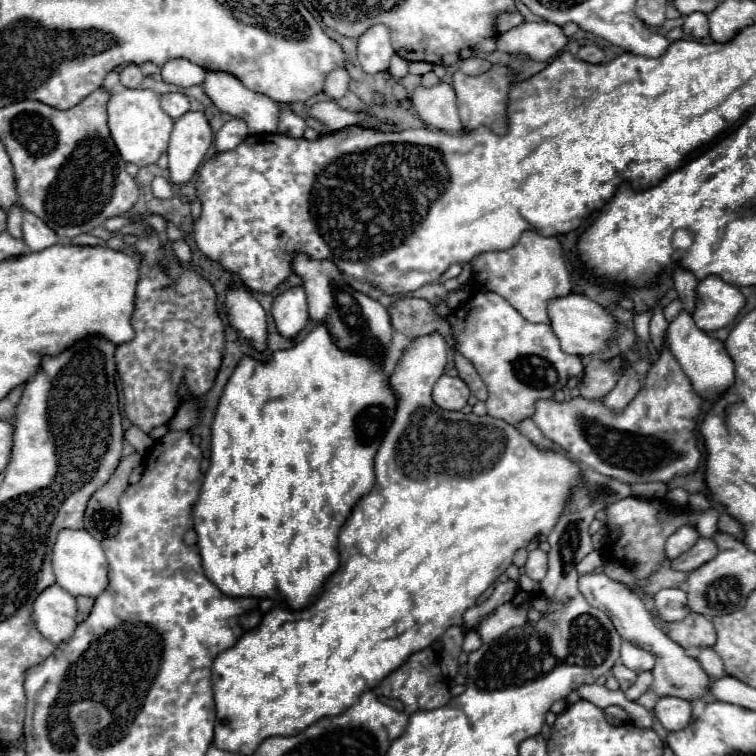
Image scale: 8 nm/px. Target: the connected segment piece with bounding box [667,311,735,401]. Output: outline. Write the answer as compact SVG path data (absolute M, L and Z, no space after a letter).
M681 311L675 321L671 321L669 329L667 329L667 341L669 341L669 349L675 355L675 359L679 361L681 369L685 371L685 375L689 377L693 389L709 399L709 401L717 401L727 389L733 387L735 383L735 371L733 371L733 359L729 357L729 353L725 351L723 341L709 337L705 331L701 331L693 317L687 311Z

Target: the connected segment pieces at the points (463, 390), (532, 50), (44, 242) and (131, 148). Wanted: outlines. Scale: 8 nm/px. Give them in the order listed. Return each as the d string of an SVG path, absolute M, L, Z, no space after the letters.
M441 375L433 387L433 401L441 409L461 411L467 405L467 399L469 399L469 387L459 377Z
M521 23L499 35L497 49L511 55L527 55L533 61L547 61L567 45L559 25L553 23Z
M25 211L23 215L23 241L31 251L43 251L51 245L57 245L61 239L53 229L49 229L37 215Z
M121 89L111 95L107 111L111 137L121 157L139 167L157 163L157 159L167 151L167 141L173 129L173 119L159 105L159 95L151 89Z

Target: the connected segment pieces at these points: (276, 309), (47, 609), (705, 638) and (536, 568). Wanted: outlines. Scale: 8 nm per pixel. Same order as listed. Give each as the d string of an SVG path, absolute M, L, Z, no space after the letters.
M293 287L275 297L271 311L277 331L281 337L295 337L309 321L307 315L307 299L303 287Z
M51 585L35 599L31 615L39 633L53 643L71 639L77 627L75 597L59 585Z
M689 613L683 621L677 623L661 623L661 627L667 631L667 635L677 641L681 647L711 647L715 643L715 629L711 619L705 615L693 615Z
M533 549L529 551L529 559L525 565L525 573L533 579L533 581L541 581L547 573L547 553L541 549Z

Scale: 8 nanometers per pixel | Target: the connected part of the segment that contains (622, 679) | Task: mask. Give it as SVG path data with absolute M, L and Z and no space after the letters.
M617 663L617 665L613 667L613 675L615 675L615 679L619 681L621 691L627 691L627 689L635 683L635 677L637 677L637 673L631 671L631 669L627 669L623 663Z

